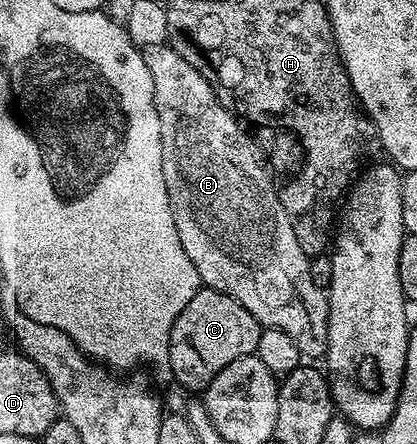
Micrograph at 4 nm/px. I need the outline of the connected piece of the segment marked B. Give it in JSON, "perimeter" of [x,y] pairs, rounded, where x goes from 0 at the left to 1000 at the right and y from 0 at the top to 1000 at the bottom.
{"perimeter":[[[400,97],[357,101],[343,113],[343,122],[350,151],[360,151],[360,178],[369,178],[369,241],[379,250],[379,286],[388,295],[388,394],[398,412],[408,475],[417,484],[417,511],[427,511],[427,538],[436,547],[436,565],[456,574],[456,592],[465,592],[465,610],[475,610],[482,635],[496,649],[518,651],[525,660],[552,664],[552,673],[580,682],[580,691],[590,691],[590,700],[600,700],[600,709],[609,709],[609,718],[633,741],[664,741],[695,755],[695,764],[705,764],[715,782],[722,806],[775,806],[787,773],[787,664],[770,644],[767,651],[758,644],[758,633],[748,626],[748,597],[739,590],[746,588],[741,572],[729,570],[724,556],[715,556],[715,529],[705,529],[705,511],[695,511],[695,484],[686,484],[676,457],[667,457],[667,439],[652,417],[645,383],[614,333],[612,318],[566,257],[554,255],[530,232],[506,180],[456,142],[446,142],[446,133],[436,133],[436,124],[427,124],[427,115],[417,115],[410,101]]]}

